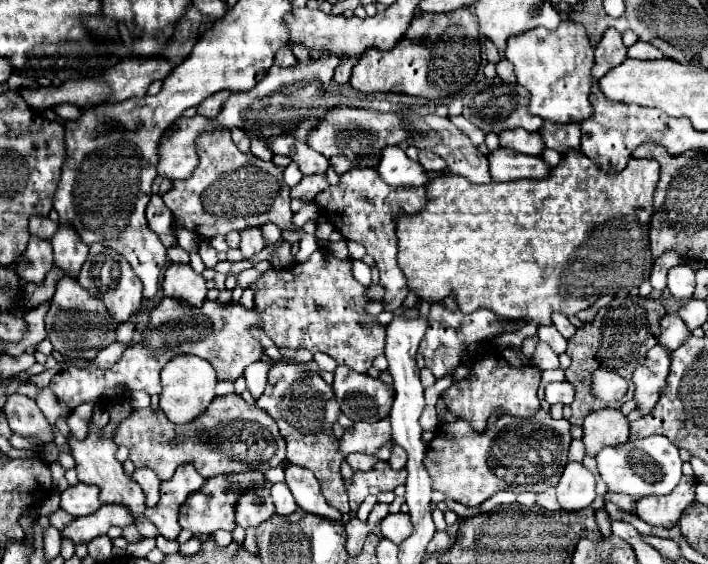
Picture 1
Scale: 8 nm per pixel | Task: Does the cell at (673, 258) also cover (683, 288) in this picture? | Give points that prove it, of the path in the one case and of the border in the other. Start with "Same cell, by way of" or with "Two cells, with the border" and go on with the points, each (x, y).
Two cells, with the border (667, 291), (669, 271), (679, 264)

